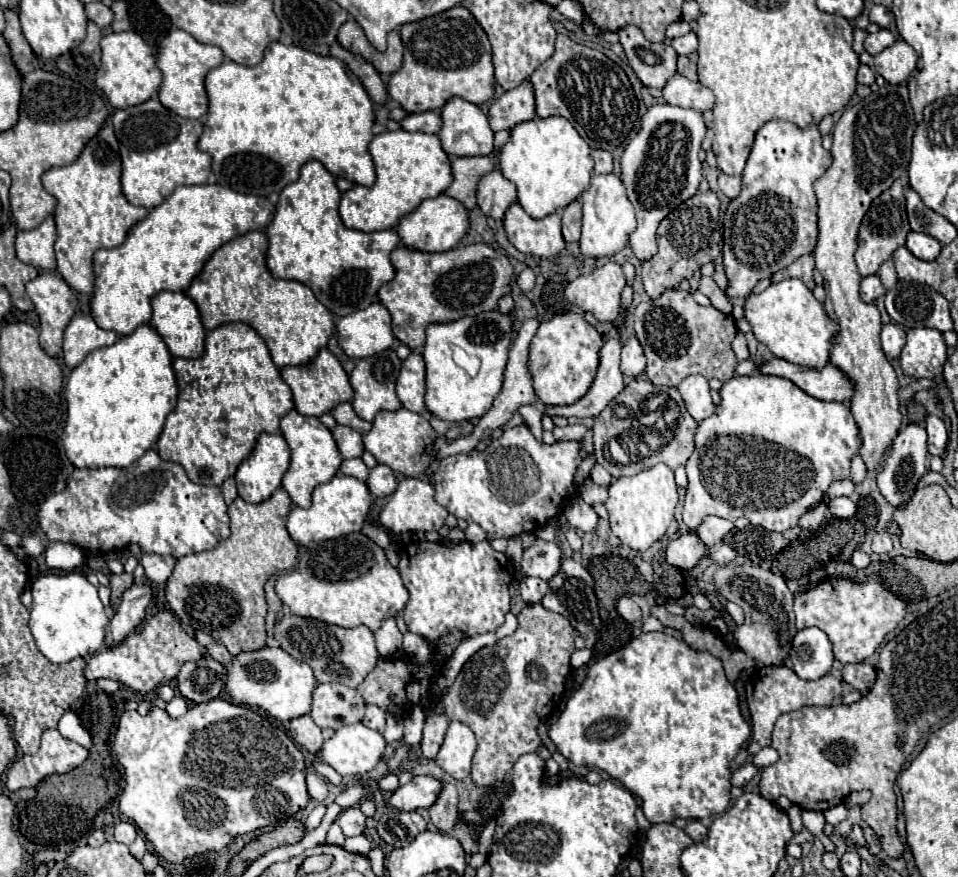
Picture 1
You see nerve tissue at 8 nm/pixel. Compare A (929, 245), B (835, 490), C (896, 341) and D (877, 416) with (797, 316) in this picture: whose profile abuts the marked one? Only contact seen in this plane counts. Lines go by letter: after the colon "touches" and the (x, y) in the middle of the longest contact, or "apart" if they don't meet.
A: apart
B: apart
C: apart
D: touches (835, 334)

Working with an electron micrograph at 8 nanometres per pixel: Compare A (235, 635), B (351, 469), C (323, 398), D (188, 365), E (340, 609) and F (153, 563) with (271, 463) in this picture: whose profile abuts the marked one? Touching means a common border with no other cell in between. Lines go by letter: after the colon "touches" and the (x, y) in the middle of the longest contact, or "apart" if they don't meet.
A: touches (259, 502)
B: apart
C: apart
D: touches (254, 447)
E: apart
F: apart

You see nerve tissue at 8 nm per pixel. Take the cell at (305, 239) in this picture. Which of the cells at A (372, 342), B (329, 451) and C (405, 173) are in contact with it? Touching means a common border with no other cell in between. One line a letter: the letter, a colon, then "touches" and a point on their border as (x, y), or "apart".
A: touches (358, 309)
B: apart
C: touches (357, 228)

